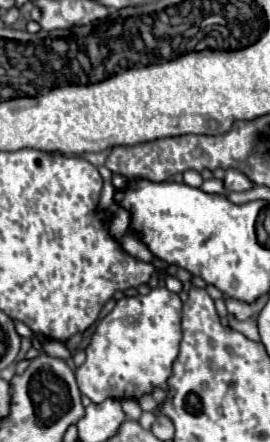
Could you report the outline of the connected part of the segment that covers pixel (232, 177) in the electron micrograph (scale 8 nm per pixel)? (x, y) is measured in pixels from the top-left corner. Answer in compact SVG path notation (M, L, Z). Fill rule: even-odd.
M235 169L225 171L223 185L225 185L225 191L227 191L227 193L233 193L233 191L247 191L247 189L253 187L253 183L247 181L247 177L243 177L243 173L239 173L239 171L235 171Z

